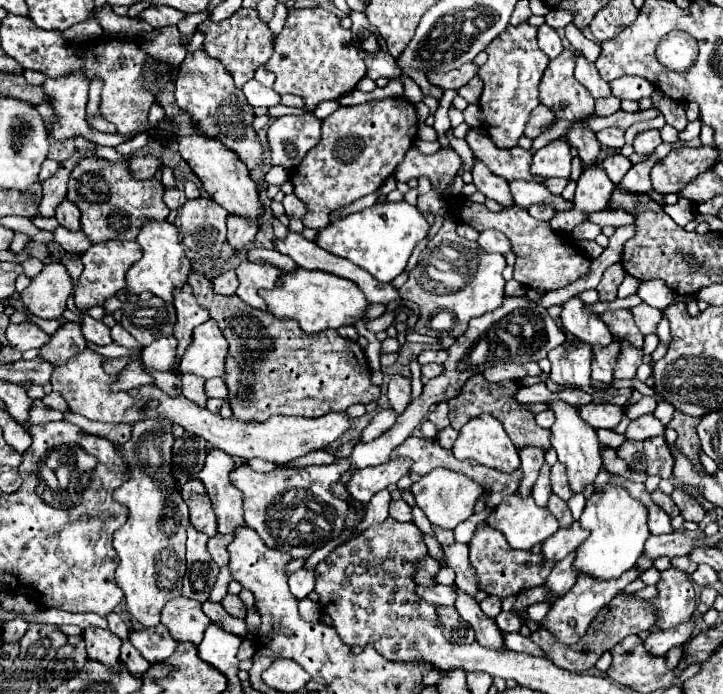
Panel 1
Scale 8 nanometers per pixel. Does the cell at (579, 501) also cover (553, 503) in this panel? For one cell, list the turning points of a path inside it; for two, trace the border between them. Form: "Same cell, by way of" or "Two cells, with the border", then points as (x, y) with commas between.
Two cells, with the border (567, 501), (570, 512), (574, 517), (574, 520)

